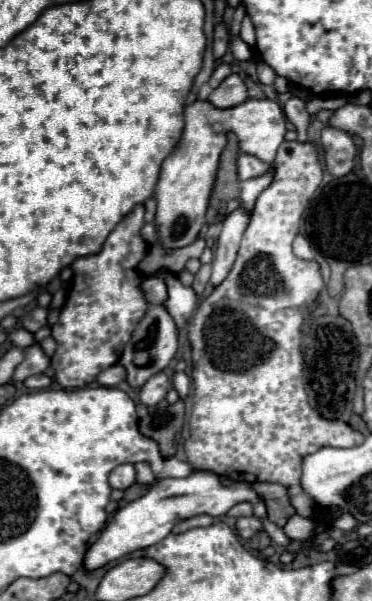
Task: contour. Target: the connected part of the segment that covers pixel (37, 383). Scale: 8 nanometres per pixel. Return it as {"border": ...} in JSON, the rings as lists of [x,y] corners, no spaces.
{"border":[[[38,374],[38,376],[30,376],[24,380],[24,386],[26,388],[32,388],[32,390],[40,390],[40,388],[48,388],[50,386],[50,378],[44,376],[44,374]]]}

